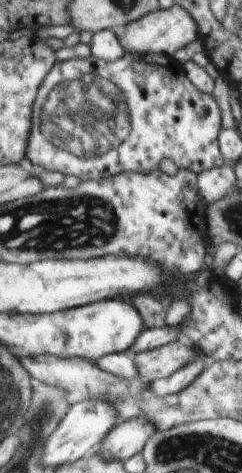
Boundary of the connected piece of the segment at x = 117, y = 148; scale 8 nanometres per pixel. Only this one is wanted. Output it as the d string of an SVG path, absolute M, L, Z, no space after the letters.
M124 53L122 58L108 62L93 58L92 56L87 59L73 58L56 62L55 66L51 68L51 71L48 72L46 78L43 80L43 84L40 86L33 104L34 122L31 126L30 139L27 140L26 155L30 159L30 162L46 170L55 170L64 174L75 174L82 181L91 181L113 177L126 171L149 173L158 169L160 162L164 158L173 160L178 169L190 169L196 174L226 164L219 144L219 132L222 130L222 117L220 117L220 107L218 107L216 99L214 99L212 93L205 93L199 88L196 88L196 85L189 79L183 65L170 55L154 54L154 56L144 56L144 54Z

